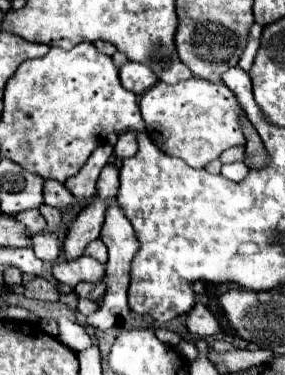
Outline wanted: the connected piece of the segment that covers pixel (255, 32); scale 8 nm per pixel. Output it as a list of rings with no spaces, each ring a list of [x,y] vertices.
[[[251,24],[249,36],[247,36],[247,46],[245,46],[243,56],[241,56],[241,60],[239,60],[239,66],[241,66],[243,70],[247,70],[247,72],[249,72],[251,64],[253,64],[253,58],[255,58],[257,50],[259,50],[259,40],[261,40],[261,26],[259,26],[259,24]]]

